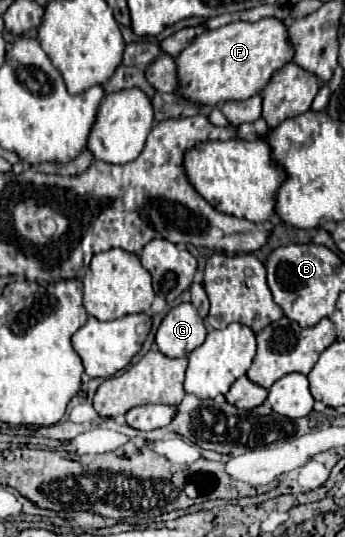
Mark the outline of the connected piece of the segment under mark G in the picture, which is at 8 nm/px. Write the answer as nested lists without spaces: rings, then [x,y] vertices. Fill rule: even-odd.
[[[180,303],[162,319],[156,345],[166,357],[188,357],[206,339],[206,323],[192,303]]]

